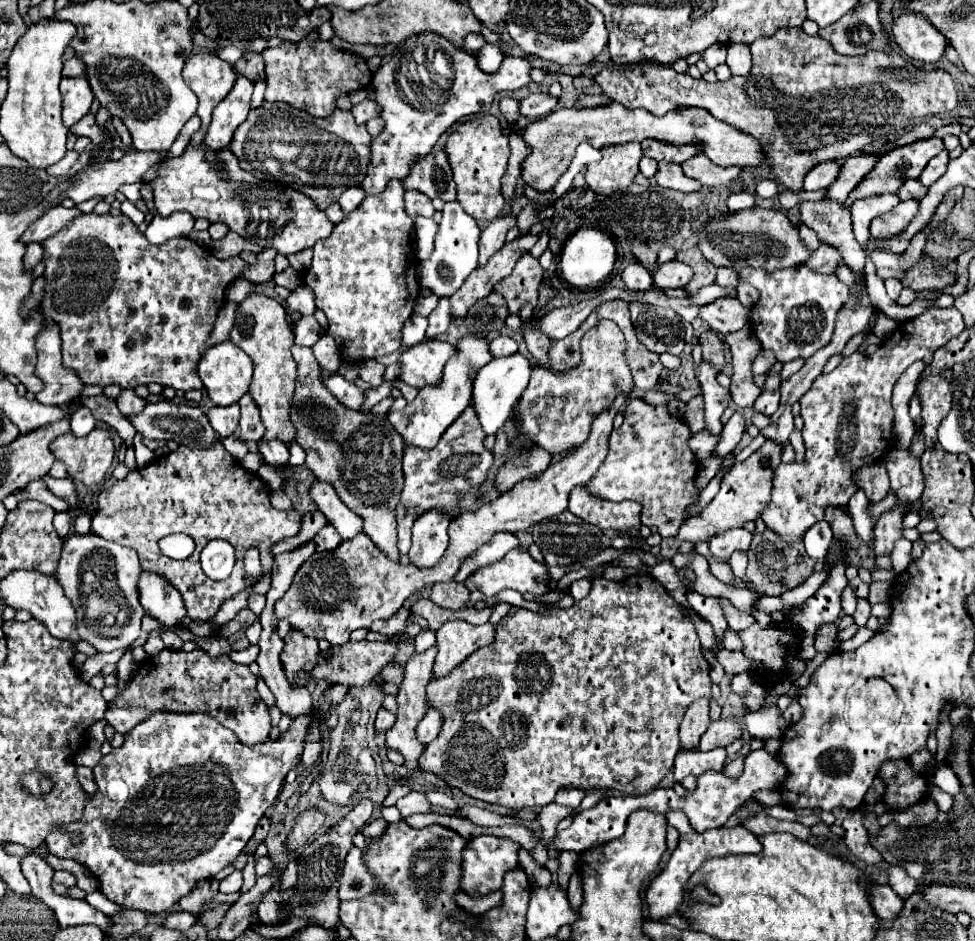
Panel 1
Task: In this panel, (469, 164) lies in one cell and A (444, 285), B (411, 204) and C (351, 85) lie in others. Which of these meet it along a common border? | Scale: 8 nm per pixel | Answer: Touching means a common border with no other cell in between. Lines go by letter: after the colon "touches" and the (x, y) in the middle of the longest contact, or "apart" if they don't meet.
A: touches (467, 213)
B: apart
C: apart

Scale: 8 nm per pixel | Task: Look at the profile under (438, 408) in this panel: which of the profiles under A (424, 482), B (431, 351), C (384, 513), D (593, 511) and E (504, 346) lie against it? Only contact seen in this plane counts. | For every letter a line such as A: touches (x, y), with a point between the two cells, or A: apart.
A: touches (442, 434)
B: touches (441, 372)
C: touches (395, 430)
D: apart
E: touches (489, 349)

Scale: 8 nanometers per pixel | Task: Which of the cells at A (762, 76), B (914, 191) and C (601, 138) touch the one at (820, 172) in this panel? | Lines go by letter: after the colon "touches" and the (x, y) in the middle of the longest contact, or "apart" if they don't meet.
A: touches (814, 166)
B: apart
C: apart

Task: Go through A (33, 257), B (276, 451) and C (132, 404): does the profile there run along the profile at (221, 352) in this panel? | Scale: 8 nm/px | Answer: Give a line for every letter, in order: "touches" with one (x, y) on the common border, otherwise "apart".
A: apart
B: apart
C: apart

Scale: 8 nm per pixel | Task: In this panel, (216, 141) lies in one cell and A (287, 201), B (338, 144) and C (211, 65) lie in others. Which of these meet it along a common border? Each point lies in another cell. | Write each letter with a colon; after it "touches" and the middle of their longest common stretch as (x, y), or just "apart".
A: touches (213, 149)
B: touches (236, 128)
C: touches (219, 103)

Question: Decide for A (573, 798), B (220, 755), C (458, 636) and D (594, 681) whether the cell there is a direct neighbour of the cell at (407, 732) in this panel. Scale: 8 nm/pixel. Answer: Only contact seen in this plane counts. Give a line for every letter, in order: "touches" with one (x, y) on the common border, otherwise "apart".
A: apart
B: apart
C: touches (434, 660)
D: touches (426, 694)

